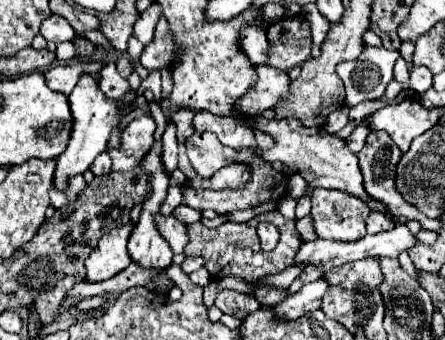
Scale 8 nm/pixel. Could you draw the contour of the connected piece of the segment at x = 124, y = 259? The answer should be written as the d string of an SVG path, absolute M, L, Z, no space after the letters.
M123 223L111 229L107 235L103 235L97 243L97 247L91 251L89 259L85 261L87 267L87 281L105 281L119 271L123 271L129 263L129 251L127 251L127 239L133 231L133 223Z

